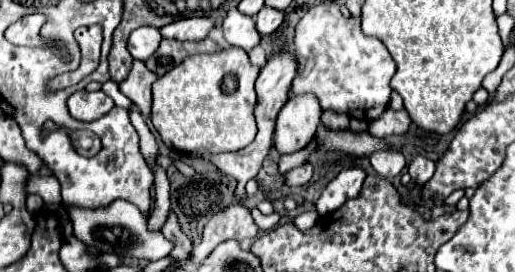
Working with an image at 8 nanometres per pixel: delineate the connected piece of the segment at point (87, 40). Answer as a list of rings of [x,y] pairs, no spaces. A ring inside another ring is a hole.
[[[97,25],[93,27],[79,27],[75,29],[75,41],[81,49],[81,63],[75,71],[63,73],[51,83],[53,89],[63,89],[67,85],[79,83],[83,77],[93,73],[99,65],[99,51],[101,51],[101,29]]]

